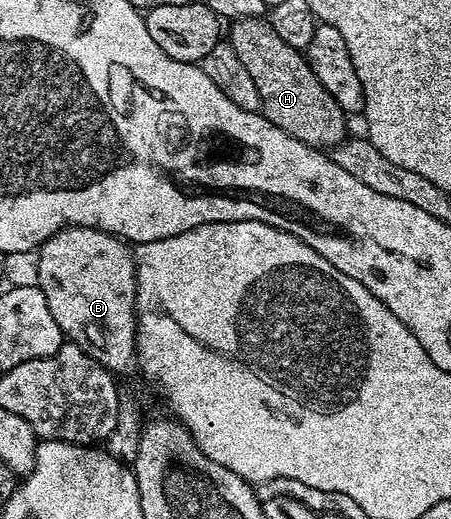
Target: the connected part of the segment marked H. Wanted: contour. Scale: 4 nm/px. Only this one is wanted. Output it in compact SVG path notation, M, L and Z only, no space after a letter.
M243 16L235 19L228 28L228 43L236 50L244 70L256 82L256 90L262 95L261 115L272 122L284 134L304 142L309 148L330 150L347 139L347 113L320 86L320 78L312 74L310 62L299 49L288 46L280 34L265 19L256 16Z

